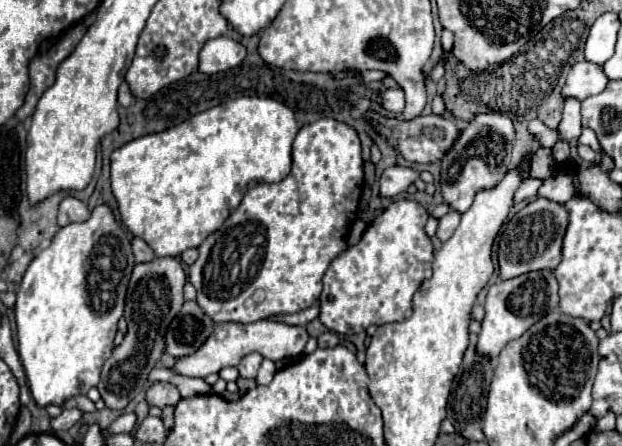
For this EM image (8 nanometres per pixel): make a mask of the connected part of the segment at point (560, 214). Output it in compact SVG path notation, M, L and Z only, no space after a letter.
M538 198L524 206L504 228L498 242L500 278L510 280L532 270L554 270L562 258L562 238L568 226L568 212L562 204Z

